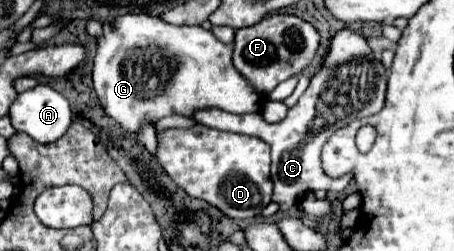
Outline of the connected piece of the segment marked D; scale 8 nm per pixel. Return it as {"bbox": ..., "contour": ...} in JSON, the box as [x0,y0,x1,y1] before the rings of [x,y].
{"bbox":[156,125,274,219],"contour":[[[194,125],[190,129],[170,129],[158,135],[156,159],[164,167],[164,171],[174,179],[174,183],[182,187],[190,197],[208,201],[232,219],[258,217],[262,209],[272,201],[274,183],[270,181],[270,145],[266,145],[258,137],[208,129],[204,125]]]}

